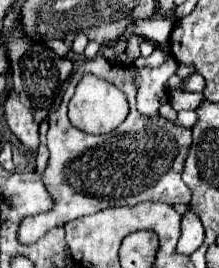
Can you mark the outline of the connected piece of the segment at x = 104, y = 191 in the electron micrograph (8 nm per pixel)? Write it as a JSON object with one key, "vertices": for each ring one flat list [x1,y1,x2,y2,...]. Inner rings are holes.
{"vertices":[[97,54,93,60,85,60,69,76,67,90,63,94,61,106,57,108,55,114,49,116,47,144,49,144,49,152,51,152,49,160,47,160,47,168,45,168,45,172,37,172,37,174,41,178,41,182,45,184,47,192,53,198,53,208,49,212,41,212,41,214,35,214,35,216,25,216,21,220,19,232,17,232,17,238,19,238,21,244,33,244,39,238,43,238,49,230,53,230,57,226,65,226,69,220,75,220,79,216,93,214,93,212,99,212,99,210,111,208,111,206,135,206,139,202,165,202,165,204,189,204,191,202,191,192,181,180,181,168,183,168,183,162,187,158,187,150,189,150,189,144,191,144,191,130,183,128,179,122,169,122,163,116,159,116,159,118,141,116,135,108,135,84,129,76,129,66,113,64,103,54],[83,74,101,76,107,82,111,82,113,86,117,86,127,96,129,116,121,126,117,126,109,134,89,136,89,134,73,128,69,118,67,118,67,102,71,100,73,90,79,84,79,80,83,78]]}

